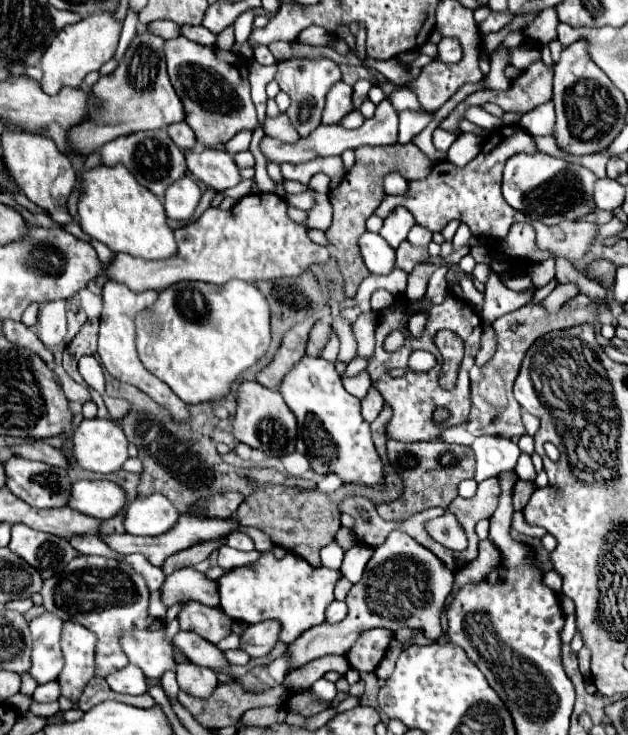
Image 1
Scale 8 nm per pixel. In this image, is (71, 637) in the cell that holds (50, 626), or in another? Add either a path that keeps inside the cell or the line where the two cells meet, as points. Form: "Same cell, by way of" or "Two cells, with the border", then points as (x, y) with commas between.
Two cells, with the border (57, 680), (64, 667), (64, 655), (60, 644), (60, 636), (62, 633), (62, 626), (64, 622)

